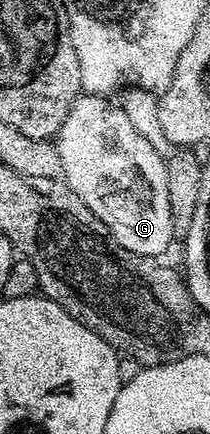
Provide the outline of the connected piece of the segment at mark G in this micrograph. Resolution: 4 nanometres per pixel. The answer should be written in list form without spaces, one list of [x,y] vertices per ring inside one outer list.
[[[84,93],[82,96],[76,97],[71,107],[71,112],[57,135],[57,149],[61,156],[61,164],[65,168],[65,176],[69,180],[69,186],[73,188],[73,192],[77,192],[77,196],[87,205],[89,212],[93,212],[93,216],[97,216],[97,220],[101,220],[101,224],[105,224],[109,228],[109,232],[115,237],[117,244],[121,244],[121,248],[129,248],[129,252],[137,252],[141,256],[159,258],[170,248],[171,237],[176,237],[177,234],[175,225],[173,224],[173,216],[169,212],[167,164],[164,155],[161,156],[155,151],[154,144],[145,135],[139,134],[134,120],[121,107],[114,106],[111,101],[112,99],[110,97],[100,96],[98,94]]]

